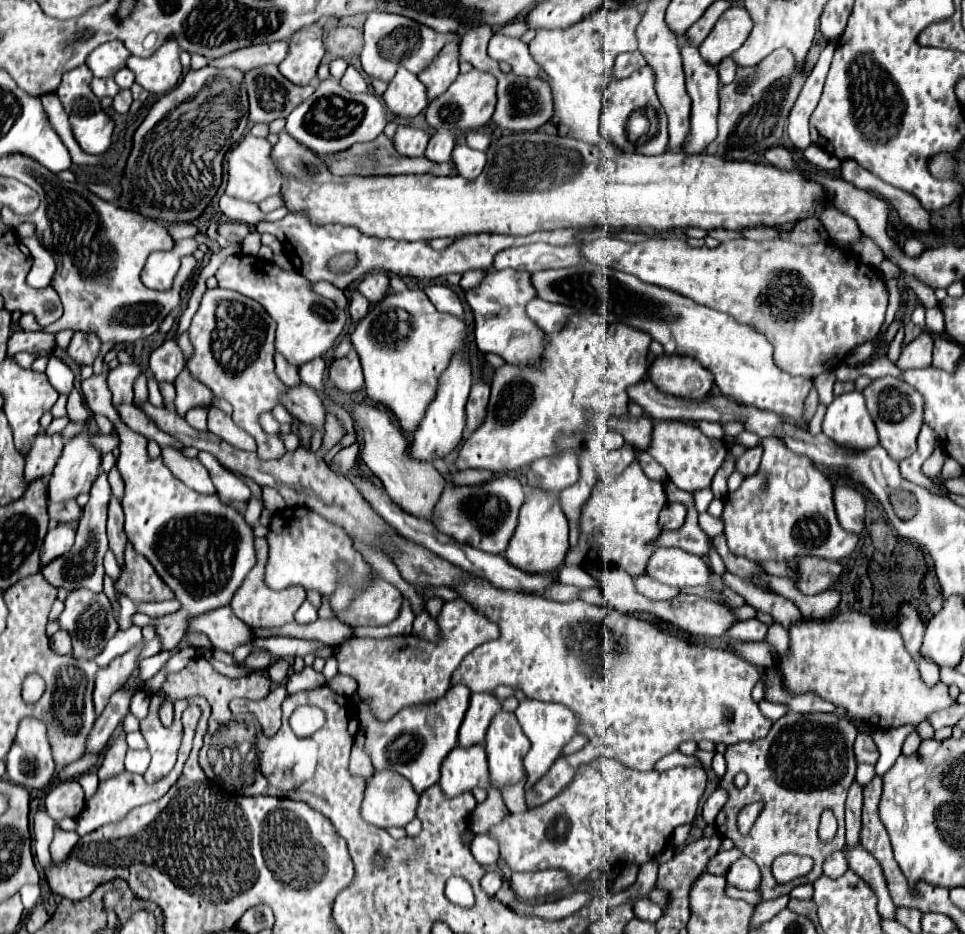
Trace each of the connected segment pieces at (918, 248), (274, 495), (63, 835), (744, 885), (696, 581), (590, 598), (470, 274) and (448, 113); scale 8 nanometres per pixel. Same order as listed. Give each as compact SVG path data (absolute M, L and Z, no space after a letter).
M909 238L909 240L905 240L905 244L903 244L903 252L905 252L907 256L919 256L923 250L925 250L923 242L919 242L919 240L915 240L915 238Z
M263 488L263 502L269 512L277 512L277 510L285 508L285 500L281 498L281 494L271 488Z
M55 830L55 838L51 842L51 858L53 864L63 864L67 860L67 854L71 854L71 850L75 848L75 844L79 842L79 834L77 832L65 832L65 830Z
M741 858L737 860L729 872L727 872L727 882L735 888L741 888L741 890L757 890L759 888L759 882L761 882L761 874L759 874L759 868L755 866L755 862L751 862L751 858Z
M657 548L649 560L647 574L669 586L705 586L709 582L711 566L703 556L685 552L681 548Z
M587 588L587 590L583 590L581 598L585 602L593 602L593 604L599 604L599 606L609 606L607 598L603 598L603 590L599 590L599 588Z
M467 270L461 278L461 288L473 288L481 284L481 278L485 276L483 270Z
M471 70L465 76L459 74L455 78L455 82L447 88L445 94L441 94L437 100L429 102L427 110L425 110L425 118L427 124L431 128L455 128L453 132L467 132L467 130L477 130L481 126L485 126L495 110L495 86L497 80L493 74L481 72L481 70Z

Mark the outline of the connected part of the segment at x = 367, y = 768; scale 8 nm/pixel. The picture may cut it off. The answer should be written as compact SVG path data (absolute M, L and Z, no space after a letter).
M357 734L353 744L353 752L351 752L351 764L349 770L351 774L355 774L357 778L363 778L365 782L371 780L371 774L375 774L375 768L371 764L371 760L367 760L369 756L363 754L363 738L362 735Z

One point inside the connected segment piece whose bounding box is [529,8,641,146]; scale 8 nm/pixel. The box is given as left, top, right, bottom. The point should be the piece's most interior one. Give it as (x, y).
(578, 60)

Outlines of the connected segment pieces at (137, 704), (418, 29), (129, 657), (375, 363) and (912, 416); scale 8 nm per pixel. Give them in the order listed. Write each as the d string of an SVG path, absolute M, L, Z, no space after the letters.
M141 690L133 696L131 700L131 706L129 706L129 712L135 714L139 720L143 720L147 716L147 710L149 710L149 692L147 690Z
M371 12L365 20L365 44L361 50L361 68L369 78L379 78L385 82L389 82L395 76L401 64L413 74L419 74L435 60L435 56L439 56L447 42L459 42L459 34L439 34L399 14Z
M139 644L135 650L115 658L107 668L101 668L97 672L97 680L95 680L95 690L93 690L93 704L95 704L95 714L99 716L103 712L103 708L107 706L107 700L113 692L117 692L129 678L129 674L137 668L135 658L139 656L143 644Z
M405 290L399 294L389 294L379 304L373 304L369 314L357 324L357 330L353 330L351 342L361 358L367 396L373 402L387 406L399 420L399 426L413 434L437 394L437 384L443 370L459 350L465 350L465 322L457 316L437 312L423 290Z
M885 376L885 378L873 380L863 390L863 396L867 400L867 410L877 426L879 444L897 462L911 456L917 448L917 434L919 434L919 428L923 424L923 398L917 394L917 390L913 386L907 386L907 382L903 382L899 378Z

